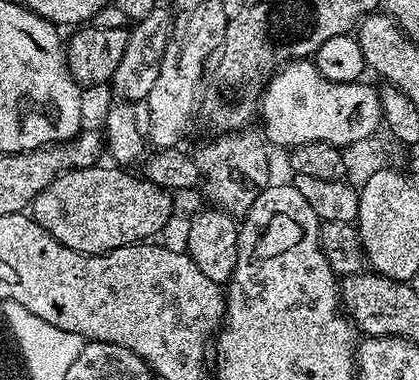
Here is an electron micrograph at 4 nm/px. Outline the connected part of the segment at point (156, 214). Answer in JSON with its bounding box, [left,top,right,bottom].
[32,165,170,255]

